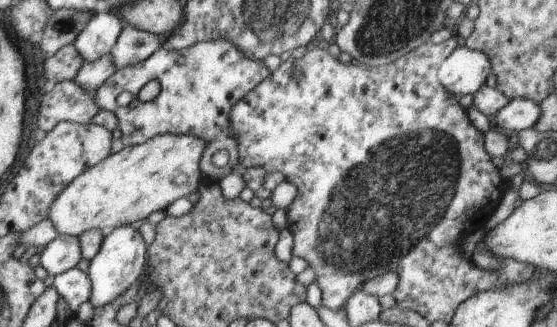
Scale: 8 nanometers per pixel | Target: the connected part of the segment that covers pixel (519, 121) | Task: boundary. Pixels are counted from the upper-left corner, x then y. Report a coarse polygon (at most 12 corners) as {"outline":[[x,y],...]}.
{"outline":[[513,98],[495,114],[499,129],[522,132],[540,120],[539,104]]}

